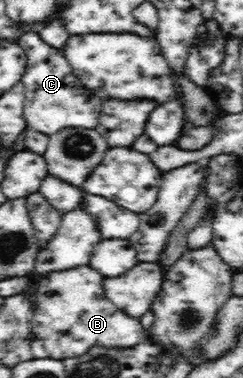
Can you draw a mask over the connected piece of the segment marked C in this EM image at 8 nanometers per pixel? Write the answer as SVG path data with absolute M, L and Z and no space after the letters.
M37 32L24 33L18 44L23 48L27 57L27 68L22 78L25 90L23 95L24 118L27 127L47 135L55 134L63 128L95 129L102 114L103 99L85 87L73 74L73 69L71 69L69 61L65 59L63 50L52 48L46 44Z

